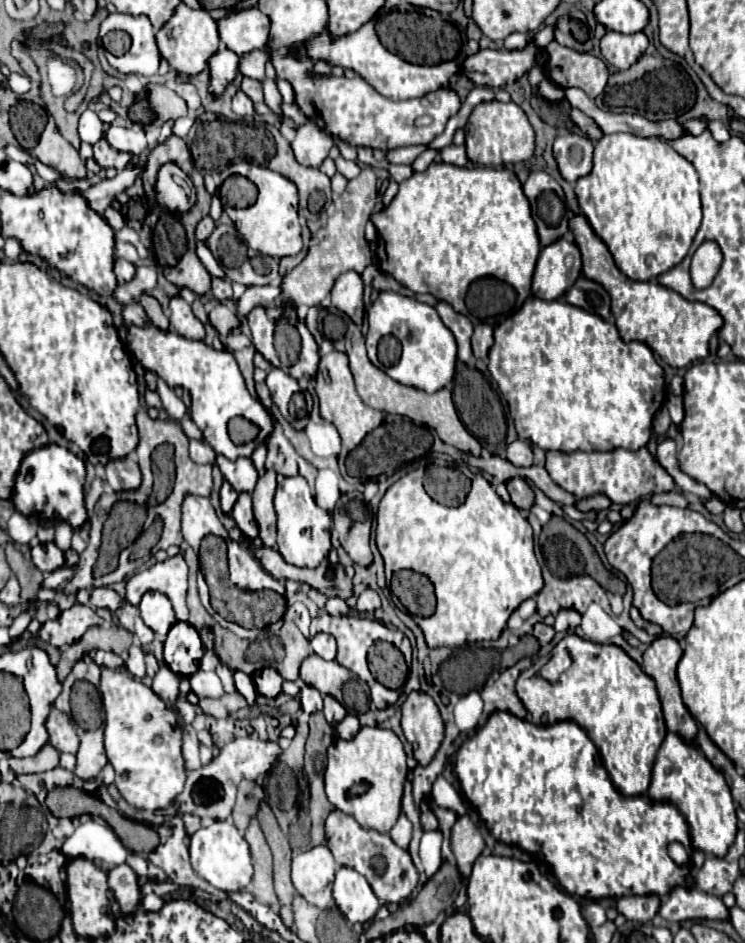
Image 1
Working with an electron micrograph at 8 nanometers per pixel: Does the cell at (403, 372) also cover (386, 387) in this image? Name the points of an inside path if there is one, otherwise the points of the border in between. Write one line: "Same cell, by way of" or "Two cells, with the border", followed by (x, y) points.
Two cells, with the border (366, 338), (367, 356), (374, 366), (383, 370), (393, 380), (405, 386), (424, 391)

